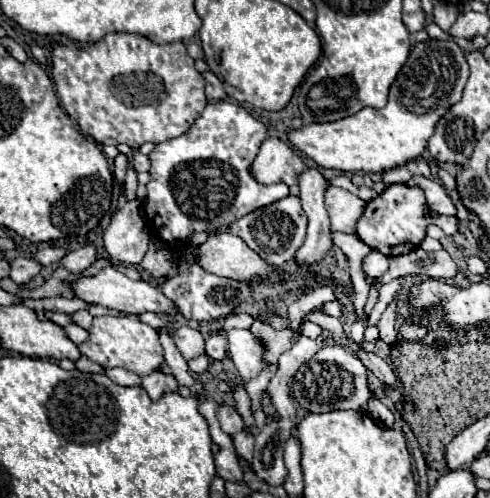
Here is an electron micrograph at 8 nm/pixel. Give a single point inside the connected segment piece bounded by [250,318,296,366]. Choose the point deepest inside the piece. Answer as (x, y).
(275, 342)

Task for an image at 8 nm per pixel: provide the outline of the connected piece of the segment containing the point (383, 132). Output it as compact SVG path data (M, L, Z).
M426 40L414 44L408 62L390 88L388 104L382 110L366 106L342 120L312 122L292 130L288 142L322 168L366 174L398 168L424 152L428 138L434 134L434 124L446 114L450 104L456 104L462 98L468 74L464 50L456 42Z

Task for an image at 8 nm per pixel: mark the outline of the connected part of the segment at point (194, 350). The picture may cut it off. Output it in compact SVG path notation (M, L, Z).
M182 326L172 334L172 338L174 338L174 344L178 346L180 354L184 356L184 360L192 360L192 358L204 354L204 338L202 338L200 330Z

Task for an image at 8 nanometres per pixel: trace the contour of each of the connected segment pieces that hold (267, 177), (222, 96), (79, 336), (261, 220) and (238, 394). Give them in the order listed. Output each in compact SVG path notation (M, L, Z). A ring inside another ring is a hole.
M266 138L258 156L252 162L252 174L260 184L284 182L288 186L298 184L298 176L304 172L304 162L292 150L288 142L280 138Z
M204 72L202 74L204 80L206 80L206 98L212 102L212 100L228 100L228 94L224 92L222 88L222 82L216 78L214 72Z
M70 324L70 326L66 326L66 332L68 332L70 340L74 340L76 344L82 344L82 342L88 340L88 332L86 332L84 328L80 328L78 324Z
M286 196L286 198L274 202L266 208L260 208L260 210L254 210L254 212L246 214L244 218L230 224L228 228L230 228L230 234L240 236L262 260L266 260L274 268L280 268L294 258L296 250L304 242L306 214L302 210L302 204L300 204L298 196Z
M236 386L236 388L232 390L232 394L234 394L236 410L238 410L238 412L240 412L240 416L244 418L244 424L246 424L246 428L248 428L248 430L252 430L252 432L256 432L254 416L252 416L252 410L250 410L250 396L248 396L246 388L244 388L244 386Z

